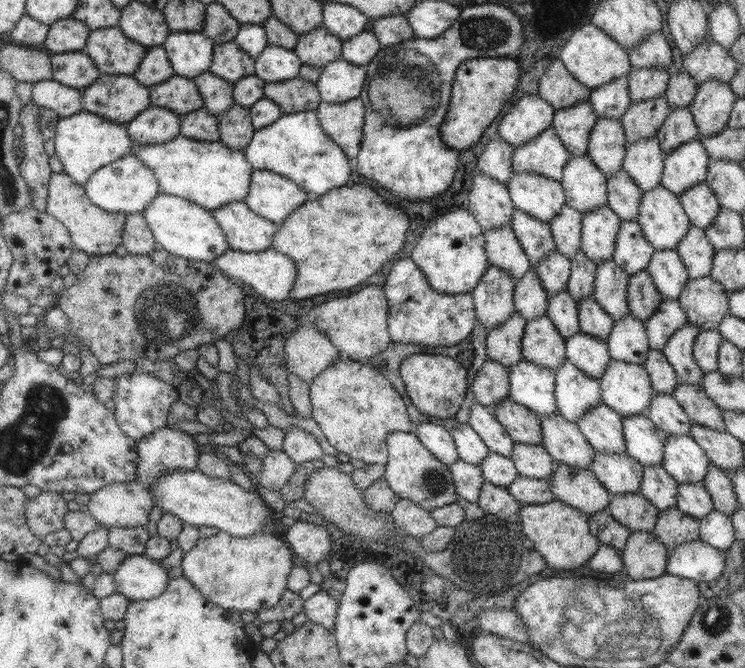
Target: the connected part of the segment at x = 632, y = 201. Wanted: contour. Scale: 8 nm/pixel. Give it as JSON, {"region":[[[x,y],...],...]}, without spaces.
{"region":[[[620,169],[607,180],[608,206],[616,212],[621,221],[636,221],[642,202],[642,189],[630,175]]]}

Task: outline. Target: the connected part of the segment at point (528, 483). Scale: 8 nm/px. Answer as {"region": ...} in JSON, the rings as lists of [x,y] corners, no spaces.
{"region":[[[519,476],[508,485],[508,492],[521,504],[544,504],[555,499],[551,481]]]}

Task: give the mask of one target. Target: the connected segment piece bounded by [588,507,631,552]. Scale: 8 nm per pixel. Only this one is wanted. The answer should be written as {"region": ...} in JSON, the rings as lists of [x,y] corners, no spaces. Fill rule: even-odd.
{"region":[[[608,507],[588,515],[589,522],[589,531],[592,535],[597,536],[598,540],[602,545],[610,545],[618,551],[622,552],[626,548],[626,543],[628,542],[628,537],[630,536],[631,530],[628,527],[625,527],[623,524],[620,524],[608,510]]]}

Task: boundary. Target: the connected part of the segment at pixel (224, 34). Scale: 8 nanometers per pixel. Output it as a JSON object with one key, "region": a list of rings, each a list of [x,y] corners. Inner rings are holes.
{"region":[[[221,2],[206,5],[203,33],[215,44],[233,41],[240,30],[241,22],[236,20]]]}

